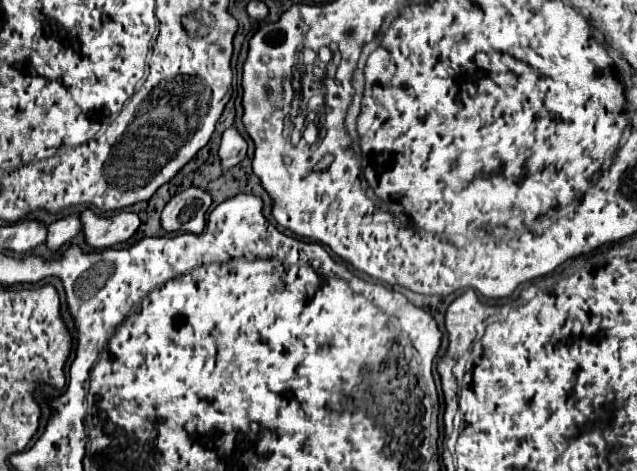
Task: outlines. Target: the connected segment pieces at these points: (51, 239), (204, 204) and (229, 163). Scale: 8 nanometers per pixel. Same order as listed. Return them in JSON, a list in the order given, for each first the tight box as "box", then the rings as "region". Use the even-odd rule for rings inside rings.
[{"box":[46,215,82,251],"region":[[[80,215],[62,217],[62,219],[54,221],[54,223],[48,227],[46,245],[48,245],[52,251],[56,251],[60,245],[64,245],[64,241],[70,241],[80,229],[82,229]]]},{"box":[162,187,212,235],"region":[[[190,187],[174,195],[162,211],[162,227],[166,231],[190,231],[200,235],[206,223],[206,215],[212,207],[212,195],[206,189]]]},{"box":[220,127,248,169],"region":[[[228,127],[222,133],[222,141],[220,141],[220,161],[224,169],[230,169],[234,165],[238,165],[248,151],[248,143],[246,139],[238,133],[236,127]]]}]

